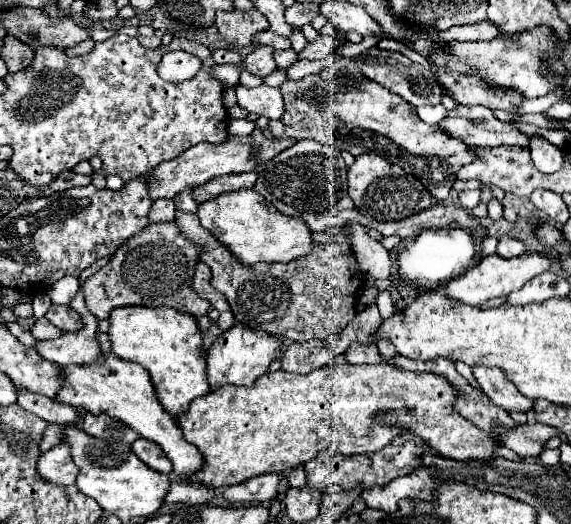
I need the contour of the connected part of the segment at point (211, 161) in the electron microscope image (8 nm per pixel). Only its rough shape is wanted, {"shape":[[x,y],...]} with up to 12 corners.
{"shape":[[283,120],[197,144],[147,174],[153,200],[253,172],[297,142]]}

